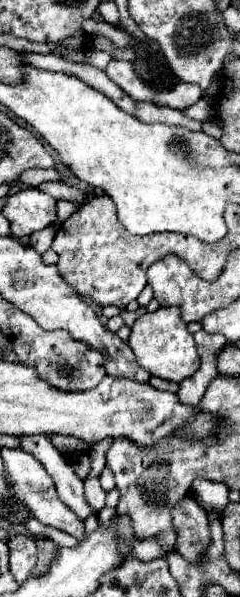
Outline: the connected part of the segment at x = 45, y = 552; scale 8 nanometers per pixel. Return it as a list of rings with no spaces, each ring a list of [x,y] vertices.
[[[38,539],[36,545],[38,545],[38,563],[32,569],[32,575],[40,577],[40,575],[44,575],[48,571],[50,563],[52,563],[52,549],[58,549],[58,547],[48,539]]]

